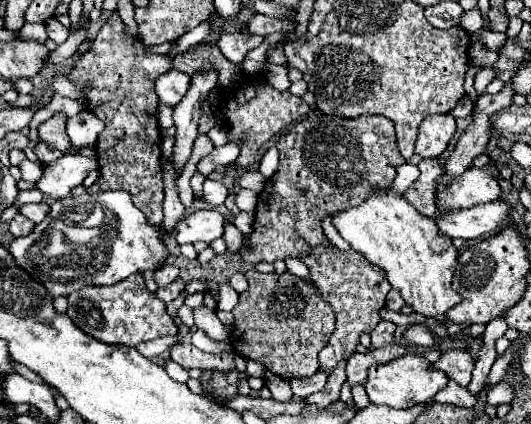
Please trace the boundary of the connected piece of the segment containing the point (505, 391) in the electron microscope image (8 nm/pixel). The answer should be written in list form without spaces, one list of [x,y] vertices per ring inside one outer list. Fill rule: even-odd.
[[[497,383],[497,385],[493,385],[491,389],[489,389],[489,393],[487,393],[487,403],[491,403],[491,405],[501,405],[501,403],[511,403],[511,399],[515,397],[515,393],[513,393],[513,387],[509,385],[509,383]]]

